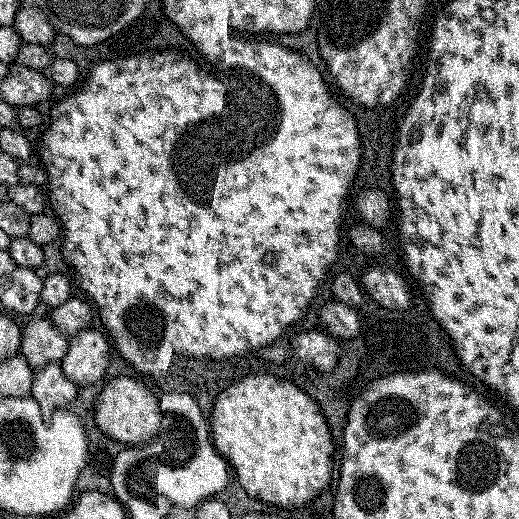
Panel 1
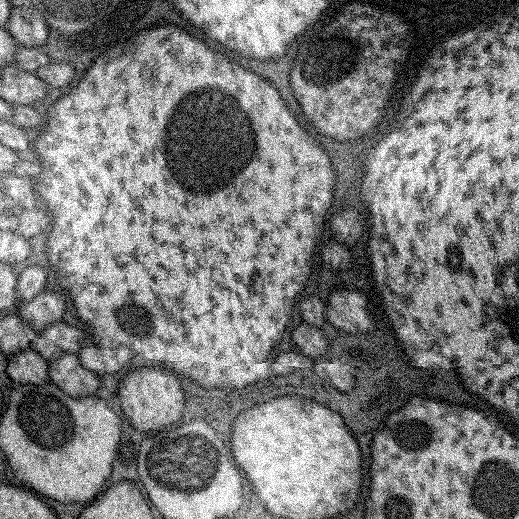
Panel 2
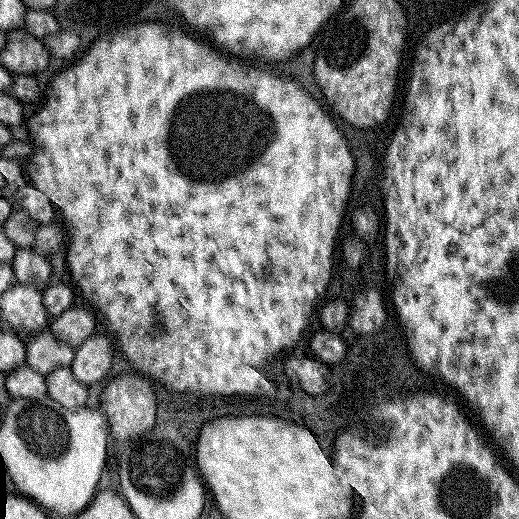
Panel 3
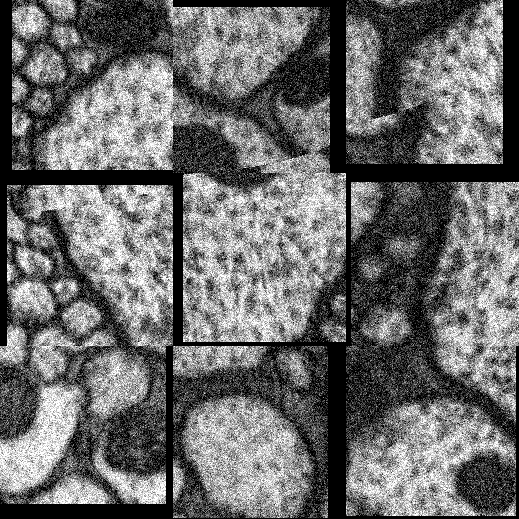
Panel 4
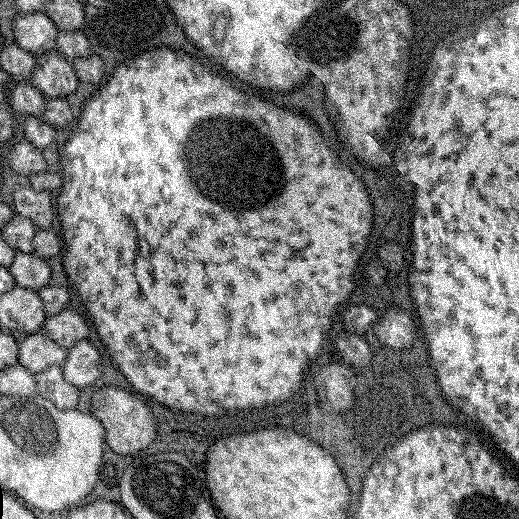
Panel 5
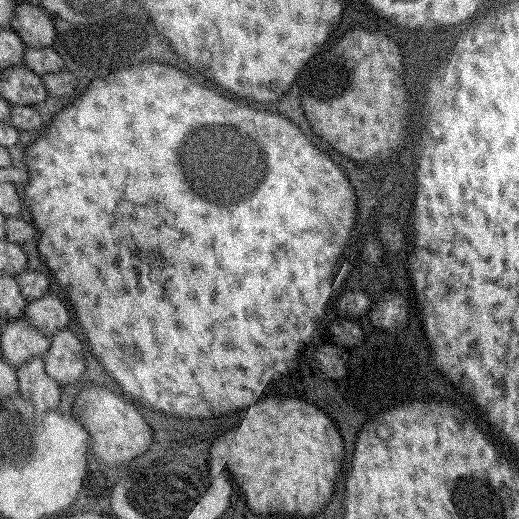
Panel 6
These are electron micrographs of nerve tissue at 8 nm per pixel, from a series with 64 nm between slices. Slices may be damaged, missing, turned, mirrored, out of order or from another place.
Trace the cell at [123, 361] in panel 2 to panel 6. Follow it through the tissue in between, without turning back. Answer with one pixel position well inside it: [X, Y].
[66, 363]

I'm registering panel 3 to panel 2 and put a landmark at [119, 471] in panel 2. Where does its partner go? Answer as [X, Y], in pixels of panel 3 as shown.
[106, 476]

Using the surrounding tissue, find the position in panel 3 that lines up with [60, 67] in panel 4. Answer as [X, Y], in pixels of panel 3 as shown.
[39, 56]

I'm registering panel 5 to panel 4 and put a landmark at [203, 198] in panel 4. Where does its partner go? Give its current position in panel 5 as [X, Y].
[187, 213]

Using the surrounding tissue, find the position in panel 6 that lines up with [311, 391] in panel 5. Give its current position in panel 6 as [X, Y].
[305, 365]

